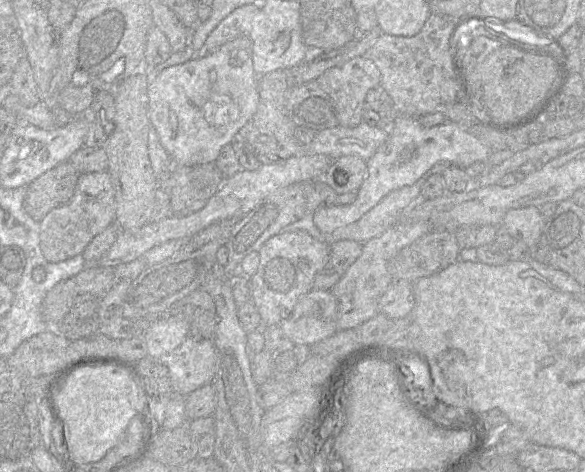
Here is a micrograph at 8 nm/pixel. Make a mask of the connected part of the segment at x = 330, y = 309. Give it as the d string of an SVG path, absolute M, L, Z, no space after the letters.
M313 289L297 301L291 316L280 322L279 327L287 339L298 344L312 346L338 331L337 317L338 303L332 292Z

